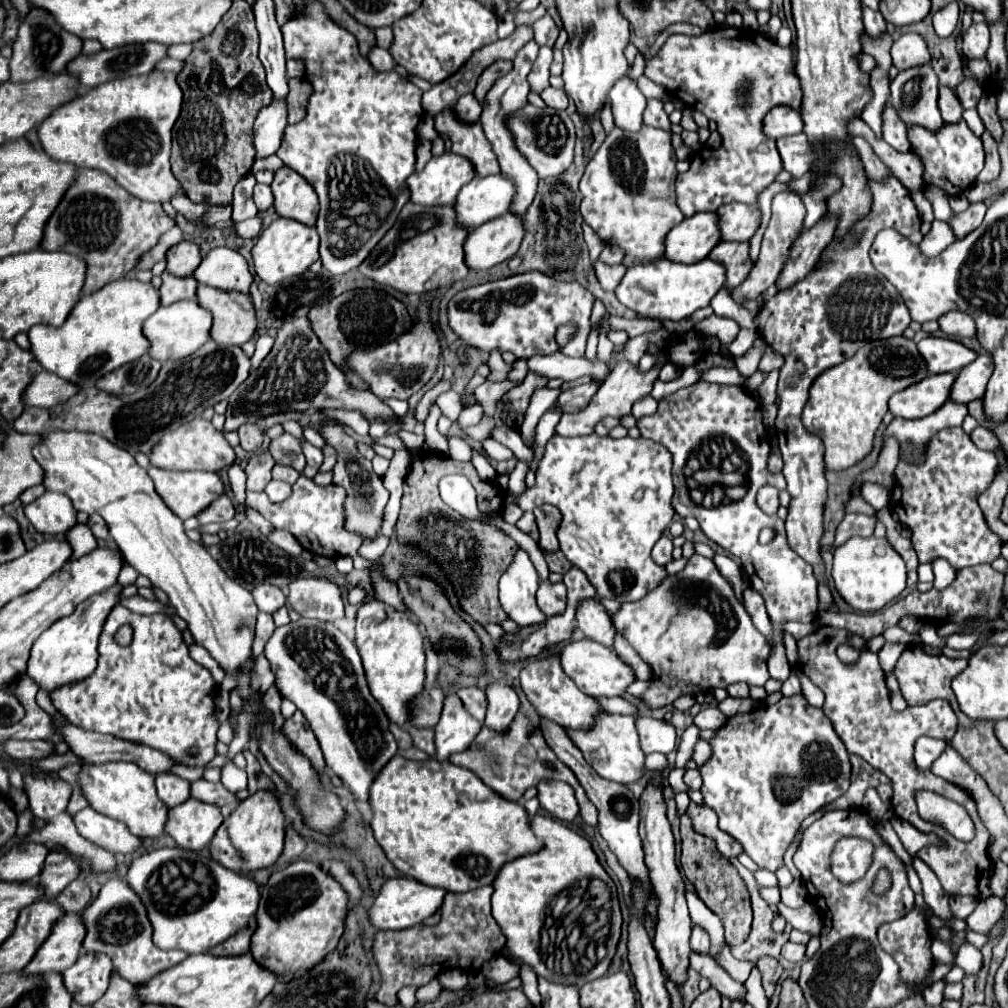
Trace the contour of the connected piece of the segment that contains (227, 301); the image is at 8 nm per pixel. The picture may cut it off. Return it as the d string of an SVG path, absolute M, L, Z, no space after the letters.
M199 284L197 300L211 310L211 338L219 344L245 344L257 330L257 316L251 294L235 294Z

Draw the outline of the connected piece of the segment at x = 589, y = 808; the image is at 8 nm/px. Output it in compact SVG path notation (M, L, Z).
M517 712L511 726L507 730L503 730L503 732L495 732L495 730L483 726L479 730L471 750L453 754L449 762L453 762L455 766L463 766L463 768L471 770L491 790L495 790L497 794L501 794L501 798L511 800L511 802L519 802L523 798L525 790L531 788L531 786L537 786L539 780L563 780L575 790L577 802L581 806L583 820L589 826L597 826L597 808L587 798L587 794L581 788L581 784L577 782L575 774L571 774L571 770L567 770L567 766L563 766L563 762L559 762L559 758L555 758L555 752L547 746L539 726L535 726L521 712Z

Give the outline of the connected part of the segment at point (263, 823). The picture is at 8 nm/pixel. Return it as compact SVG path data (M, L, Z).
M259 790L231 812L231 816L215 832L209 848L213 860L221 862L225 868L237 872L251 872L275 864L275 860L283 852L283 838L285 814L279 806L279 794L273 790Z

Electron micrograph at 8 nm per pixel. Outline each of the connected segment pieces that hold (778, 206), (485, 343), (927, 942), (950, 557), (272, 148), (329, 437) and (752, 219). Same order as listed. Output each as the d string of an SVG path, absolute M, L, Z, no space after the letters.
M779 192L775 198L773 198L773 216L765 228L765 234L763 234L763 242L761 242L761 252L759 252L759 258L753 266L753 270L749 272L747 280L729 290L731 292L731 298L737 302L737 304L743 304L747 300L755 300L761 292L765 292L771 284L775 284L785 260L787 260L787 254L789 254L789 248L793 244L793 240L799 236L801 232L801 226L803 226L803 218L805 218L805 204L803 200L793 194L793 192Z
M523 272L503 280L459 290L447 304L447 316L453 332L467 346L473 346L487 354L491 350L509 350L517 358L557 352L557 326L575 322L579 326L579 332L561 352L565 356L583 356L587 336L591 332L593 302L593 294L577 282L561 282L543 272Z
M913 906L913 910L907 912L903 918L889 922L889 924L883 924L879 928L879 942L881 942L881 948L885 952L889 952L895 958L895 962L899 964L903 980L907 980L911 984L923 982L927 978L927 974L931 972L931 968L933 968L931 942L933 940L931 940L931 934L929 934L929 924L927 924L923 908Z
M961 426L937 432L925 446L925 460L913 464L899 460L889 508L897 520L911 530L913 548L921 564L945 558L955 570L991 564L999 558L1001 540L987 526L977 496L995 480L997 456L979 450Z
M273 98L269 106L259 110L255 120L257 158L265 158L279 150L285 126L287 126L287 100Z
M323 420L319 434L323 436L325 444L335 448L335 452L337 452L337 462L335 462L335 468L333 468L333 484L343 486L347 490L347 500L345 500L347 530L355 530L355 532L363 534L367 540L371 540L381 530L383 508L389 500L389 492L385 490L381 478L373 472L371 462L359 454L357 440L351 434L345 432L345 424Z
M731 202L721 206L719 210L719 226L721 226L721 236L723 240L733 240L733 242L747 242L753 238L753 234L761 226L761 208L757 206L747 206L739 202Z

